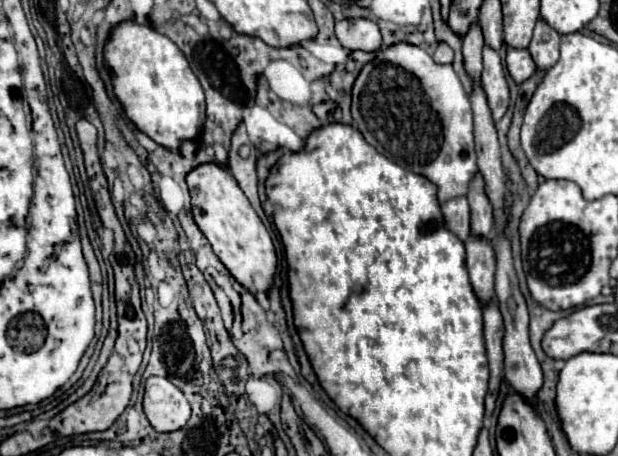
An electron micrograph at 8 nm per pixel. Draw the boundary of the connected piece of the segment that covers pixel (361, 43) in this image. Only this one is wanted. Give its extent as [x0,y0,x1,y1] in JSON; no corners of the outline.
[335,19,381,51]

